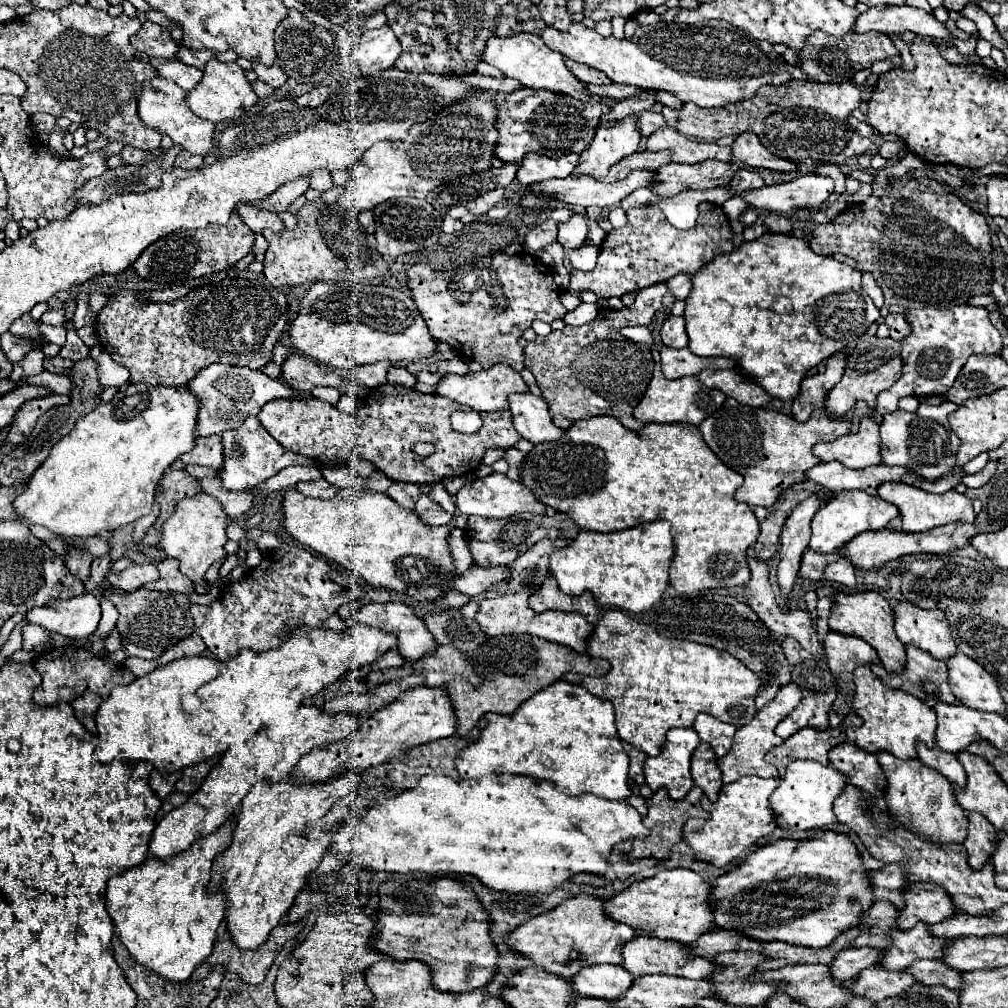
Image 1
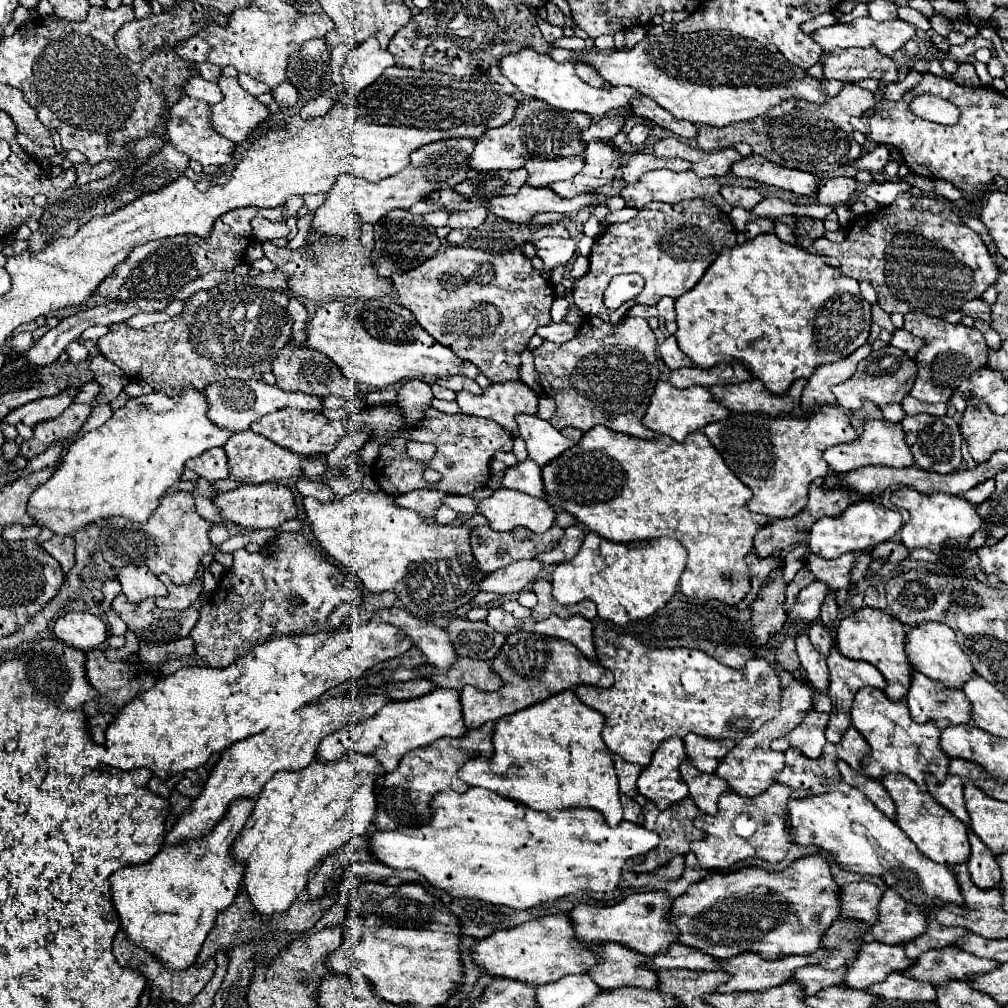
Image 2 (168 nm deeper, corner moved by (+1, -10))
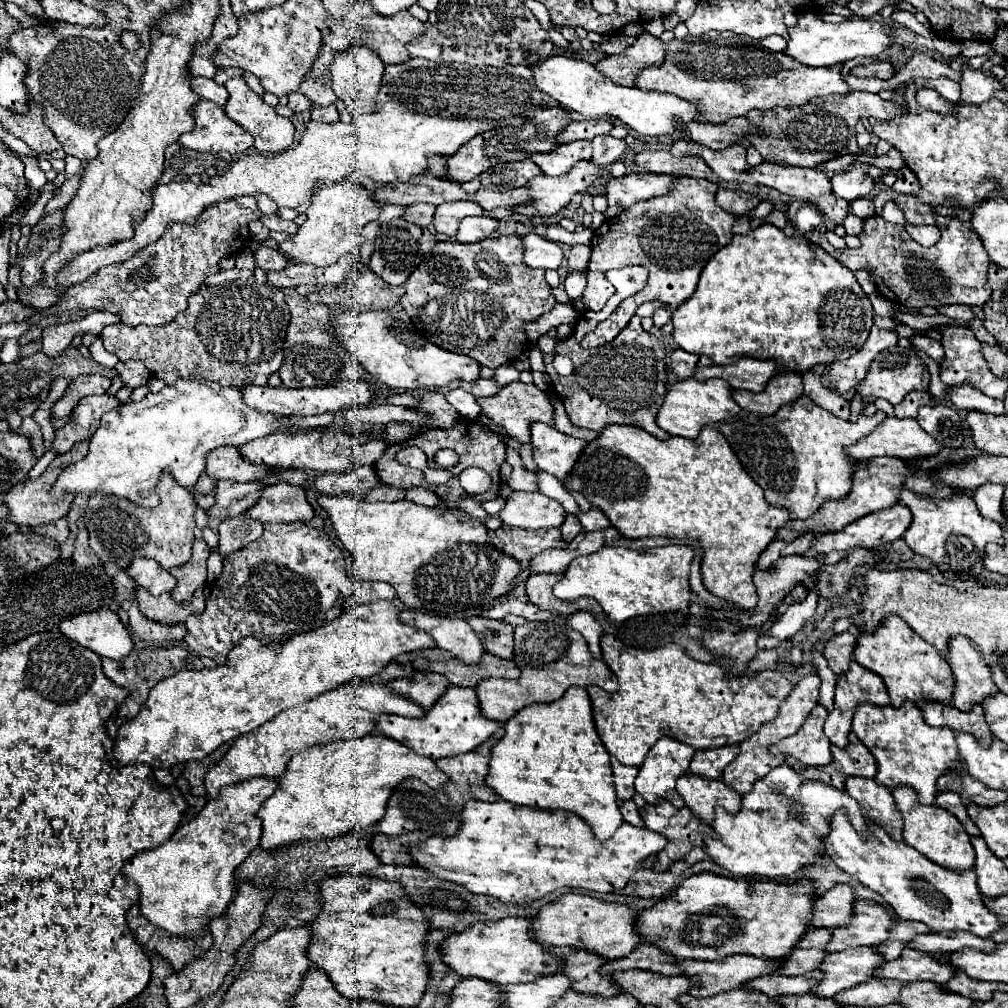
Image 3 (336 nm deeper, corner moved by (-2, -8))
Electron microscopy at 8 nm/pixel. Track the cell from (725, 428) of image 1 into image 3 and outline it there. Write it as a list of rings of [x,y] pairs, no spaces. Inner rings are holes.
[[[803,395],[775,415],[749,413],[717,427],[727,437],[745,471],[763,487],[765,499],[771,505],[787,507],[793,519],[807,519],[821,503],[847,497],[855,459],[845,449],[867,437],[885,417],[883,411],[877,411],[873,417],[861,415],[855,423],[843,421]]]

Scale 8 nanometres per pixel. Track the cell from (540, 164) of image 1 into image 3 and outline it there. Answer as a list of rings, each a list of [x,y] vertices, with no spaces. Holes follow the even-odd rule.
[[[573,141],[555,147],[551,153],[535,153],[531,157],[545,175],[563,175],[571,169],[573,163],[581,159],[591,159],[591,141]]]

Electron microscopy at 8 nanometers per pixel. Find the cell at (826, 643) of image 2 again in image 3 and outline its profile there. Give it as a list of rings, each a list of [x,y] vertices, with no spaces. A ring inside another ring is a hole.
[[[845,631],[845,633],[839,633],[835,637],[831,637],[827,643],[825,643],[825,649],[823,649],[823,655],[831,667],[831,671],[835,675],[843,675],[847,673],[849,669],[849,663],[851,663],[851,655],[853,655],[853,649],[855,649],[855,643],[857,643],[857,635]]]

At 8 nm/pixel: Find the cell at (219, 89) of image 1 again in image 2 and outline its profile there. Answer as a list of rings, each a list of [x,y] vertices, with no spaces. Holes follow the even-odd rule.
[[[222,75],[218,79],[218,87],[224,99],[210,107],[212,129],[232,143],[242,143],[252,129],[270,115],[270,111],[254,95],[246,93],[236,77]]]

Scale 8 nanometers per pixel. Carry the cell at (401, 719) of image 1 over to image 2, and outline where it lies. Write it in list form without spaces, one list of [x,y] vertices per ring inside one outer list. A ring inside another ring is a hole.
[[[434,689],[428,695],[408,699],[408,701],[390,701],[384,705],[372,719],[348,725],[334,735],[328,735],[318,747],[316,761],[338,761],[348,753],[362,753],[376,757],[386,771],[394,771],[400,759],[418,747],[428,747],[440,737],[462,737],[466,725],[462,721],[460,691],[456,689]]]

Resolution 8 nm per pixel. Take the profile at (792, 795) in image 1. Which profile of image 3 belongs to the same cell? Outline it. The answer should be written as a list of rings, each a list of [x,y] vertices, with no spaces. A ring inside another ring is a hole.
[[[843,811],[835,813],[831,821],[831,833],[825,837],[825,851],[831,861],[845,873],[857,877],[865,887],[879,893],[885,903],[901,917],[925,923],[931,931],[969,931],[987,939],[991,933],[1003,927],[1003,921],[995,917],[983,903],[983,895],[977,887],[975,871],[949,871],[903,841],[893,841],[879,825],[867,821],[869,833],[863,839],[853,831]]]

